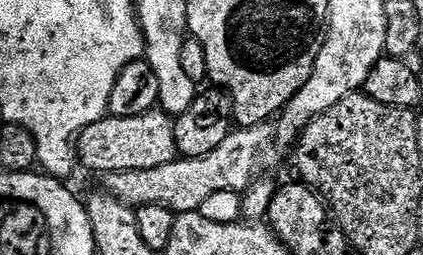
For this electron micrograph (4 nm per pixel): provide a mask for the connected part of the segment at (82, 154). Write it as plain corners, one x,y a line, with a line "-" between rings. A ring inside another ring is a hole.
160,108
149,110
146,114
131,118
100,118
81,131
75,139
75,158
89,170
97,174
112,176
131,172
159,168
165,162
172,162
178,157
173,131
174,119

